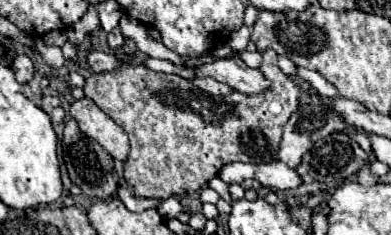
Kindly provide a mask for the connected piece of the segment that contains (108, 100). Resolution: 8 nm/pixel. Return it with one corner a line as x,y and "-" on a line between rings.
267,49
261,61
261,71
269,81
269,89
257,95
245,95
233,91
231,95
207,95
197,89
191,81
179,75
155,73
147,67
139,67
133,63
121,63
121,67
105,73
95,73
85,81
85,97
93,99
97,107
101,107
123,131
129,135
131,151
123,165
123,177
127,181
129,191
135,197
151,197
151,199
167,199
171,195
189,195
197,193
203,183
215,177
227,163
243,161
243,163
269,163
277,159
277,149
281,145
281,133
291,113
299,105
299,97
303,89
287,77
277,65
277,53

